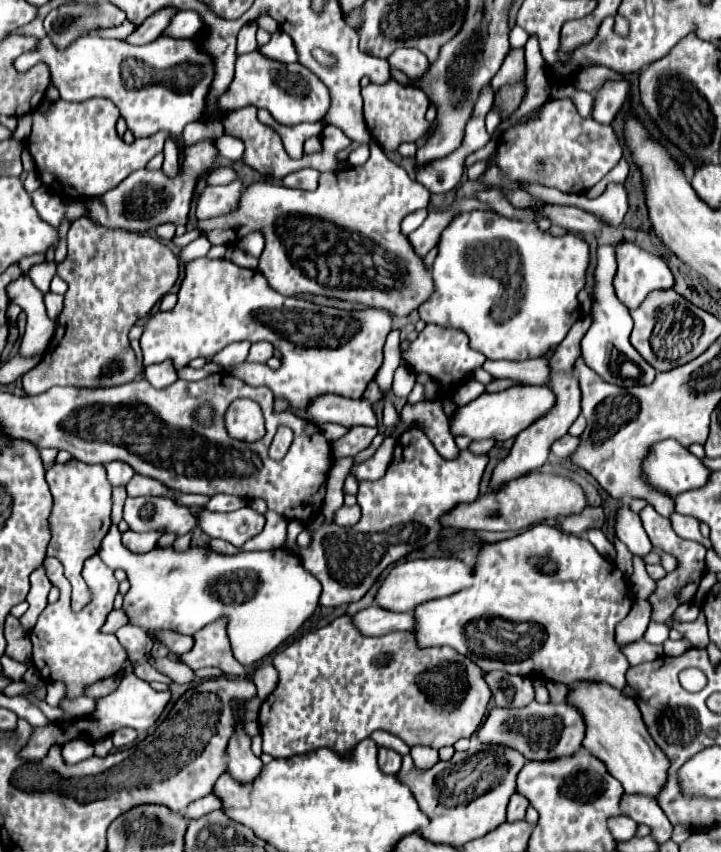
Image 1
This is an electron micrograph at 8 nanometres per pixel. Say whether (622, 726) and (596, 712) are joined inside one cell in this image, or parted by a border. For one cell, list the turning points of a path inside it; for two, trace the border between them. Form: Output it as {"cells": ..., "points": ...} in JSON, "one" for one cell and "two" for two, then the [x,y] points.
{"cells":"one","points":[[609,721]]}

